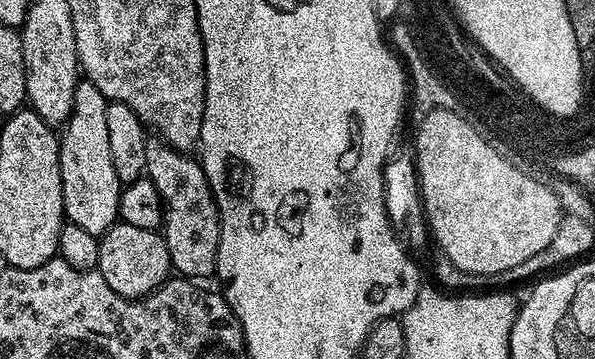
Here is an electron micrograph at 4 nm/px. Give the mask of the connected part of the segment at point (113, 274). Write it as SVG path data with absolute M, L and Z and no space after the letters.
M122 221L114 223L99 239L97 269L101 273L101 277L105 277L109 289L113 289L113 293L117 293L126 299L143 299L146 295L152 295L162 283L167 282L173 271L167 243L163 240L159 231L137 229L137 225L129 225Z

